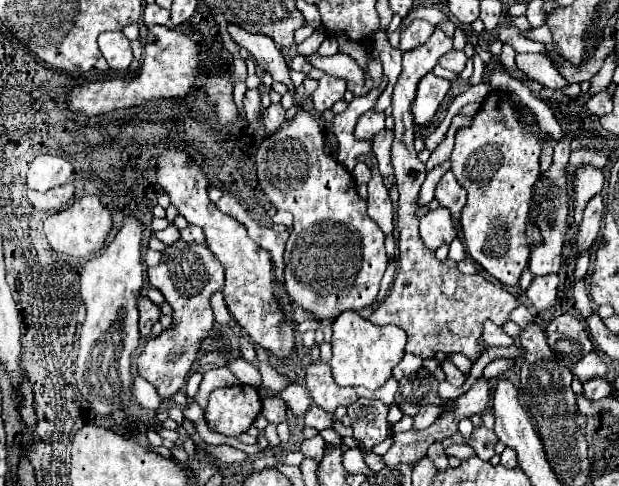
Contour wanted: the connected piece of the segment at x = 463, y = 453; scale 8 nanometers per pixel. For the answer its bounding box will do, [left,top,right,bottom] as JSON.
[445,445,475,459]

